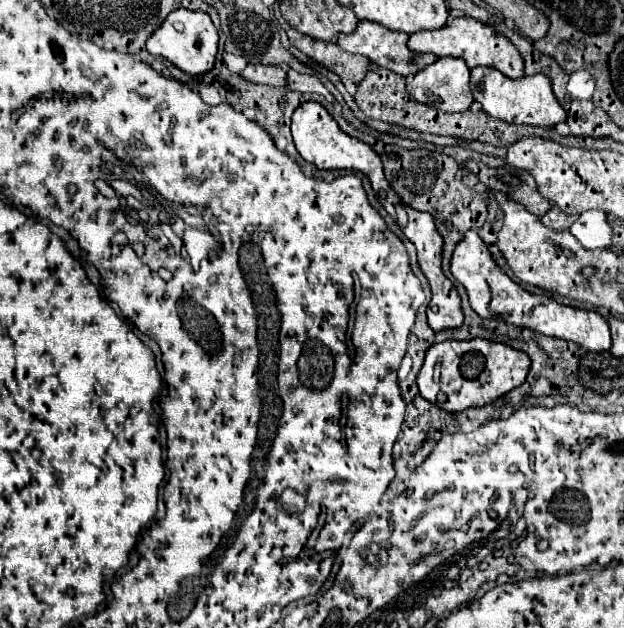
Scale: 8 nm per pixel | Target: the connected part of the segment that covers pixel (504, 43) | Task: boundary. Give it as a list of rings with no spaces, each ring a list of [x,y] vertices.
[[[452,18],[440,30],[420,30],[420,32],[414,32],[410,36],[410,40],[408,40],[408,48],[412,52],[432,52],[436,56],[464,58],[470,68],[492,66],[492,68],[498,68],[508,78],[524,76],[524,60],[522,60],[518,48],[504,34],[496,32],[492,26],[482,24],[482,22],[474,20],[474,18]]]

